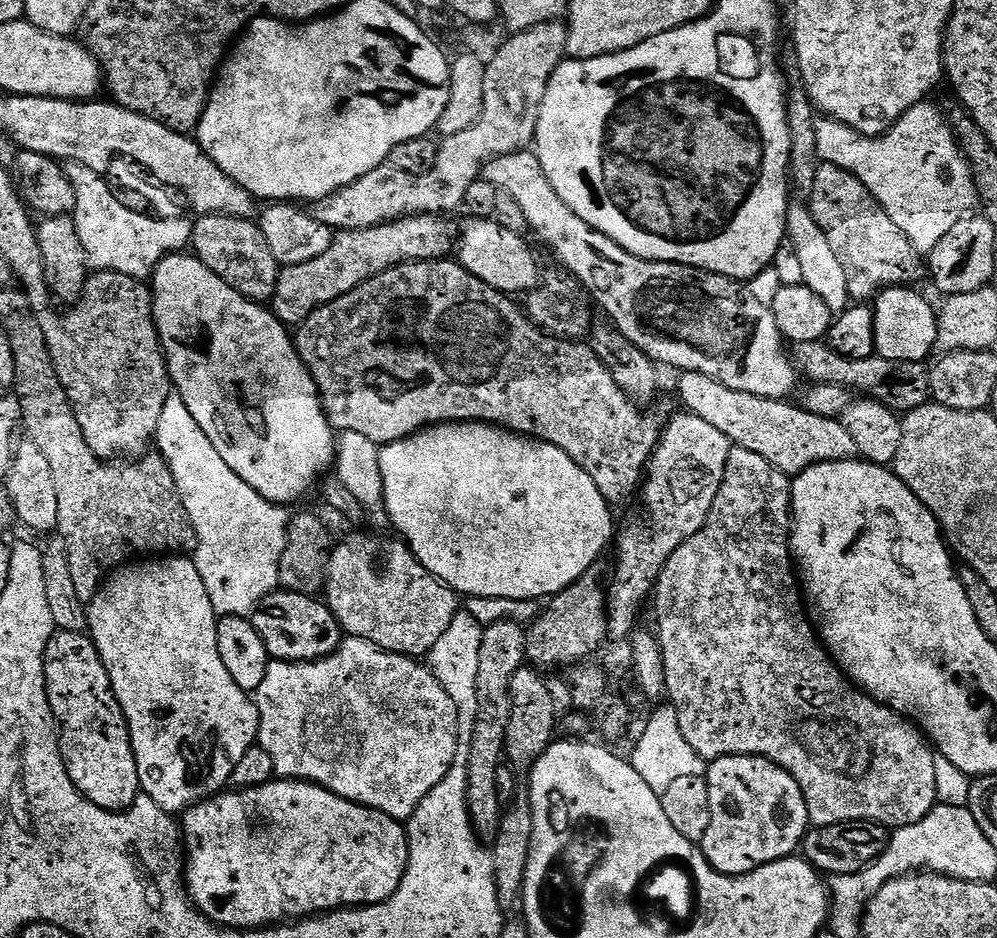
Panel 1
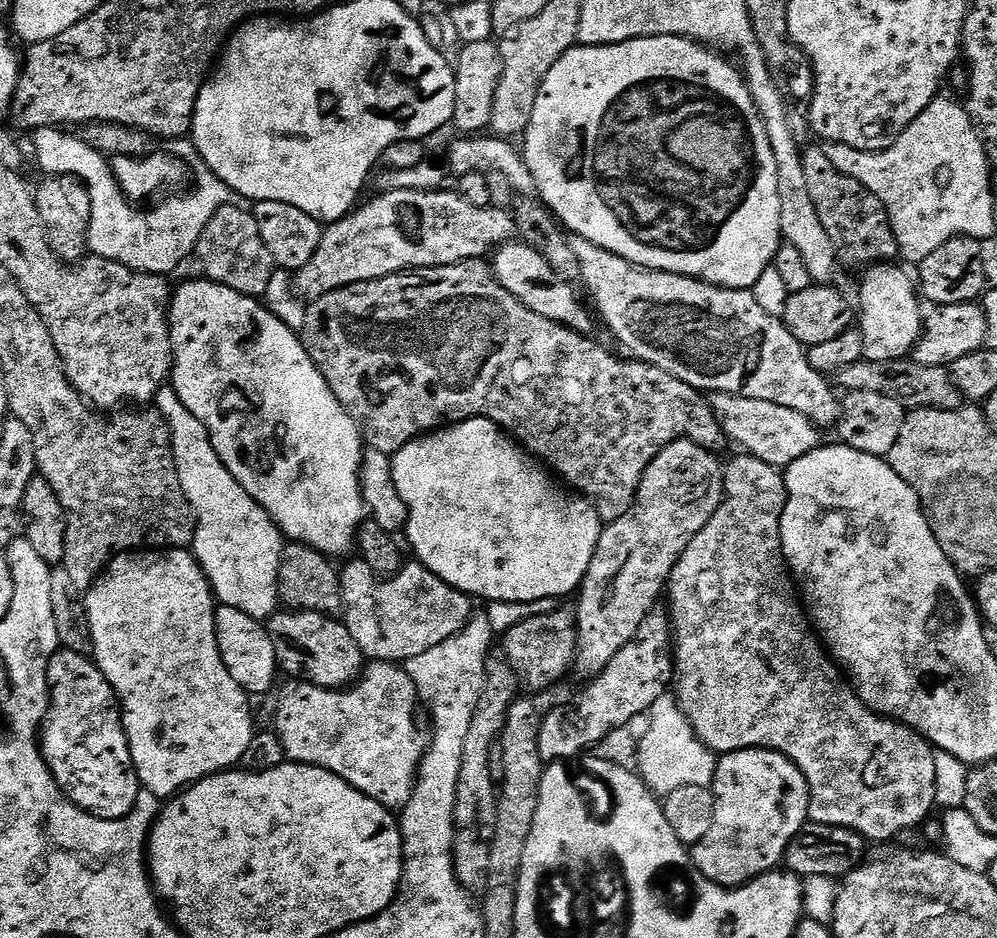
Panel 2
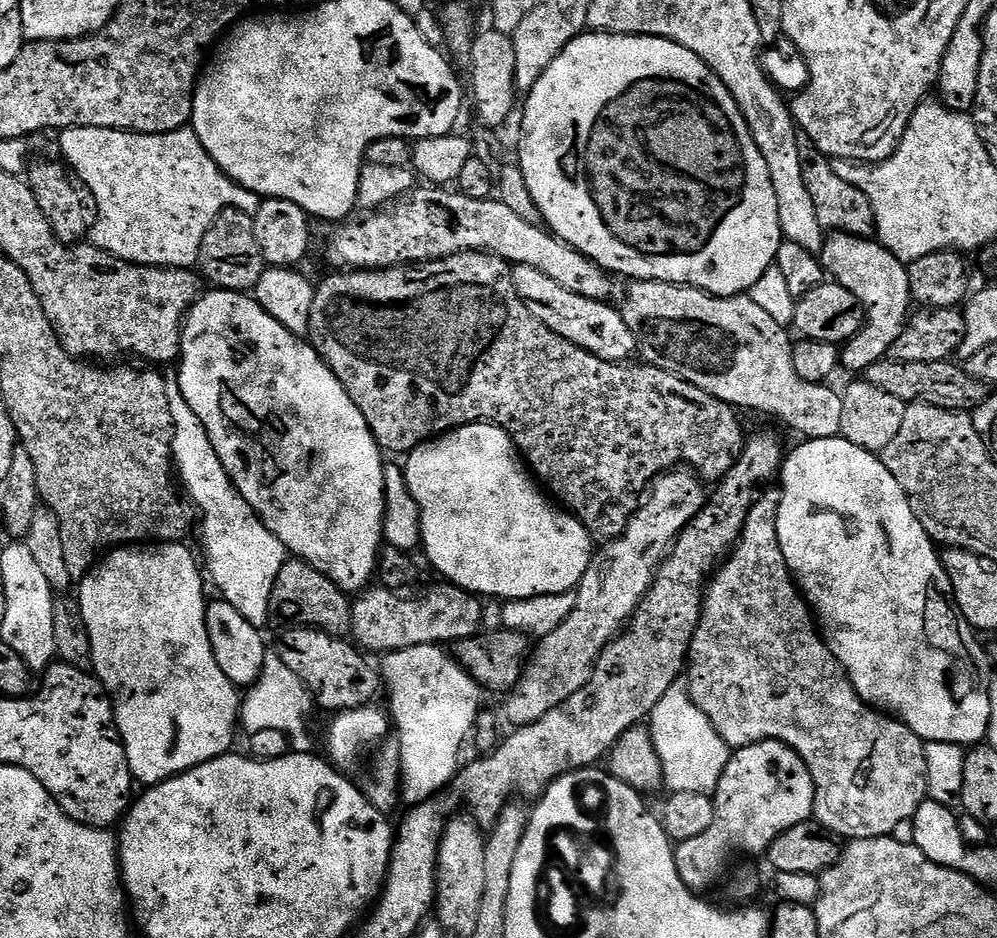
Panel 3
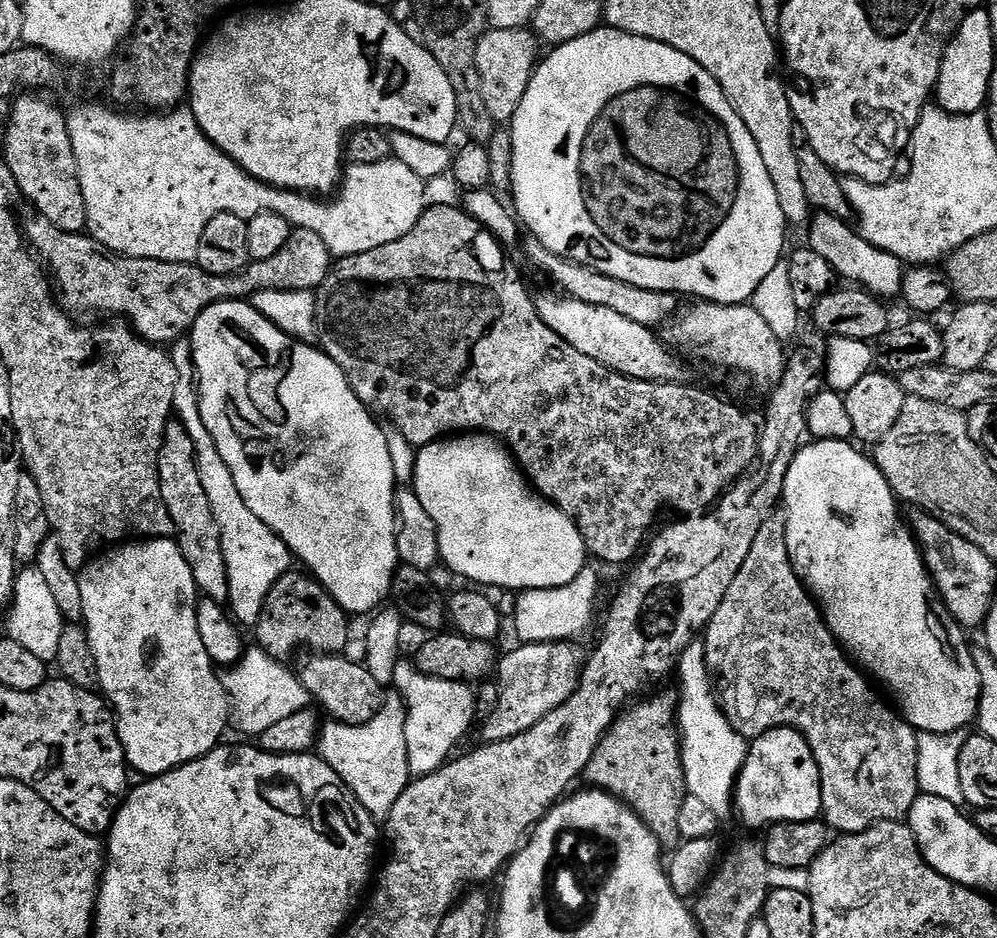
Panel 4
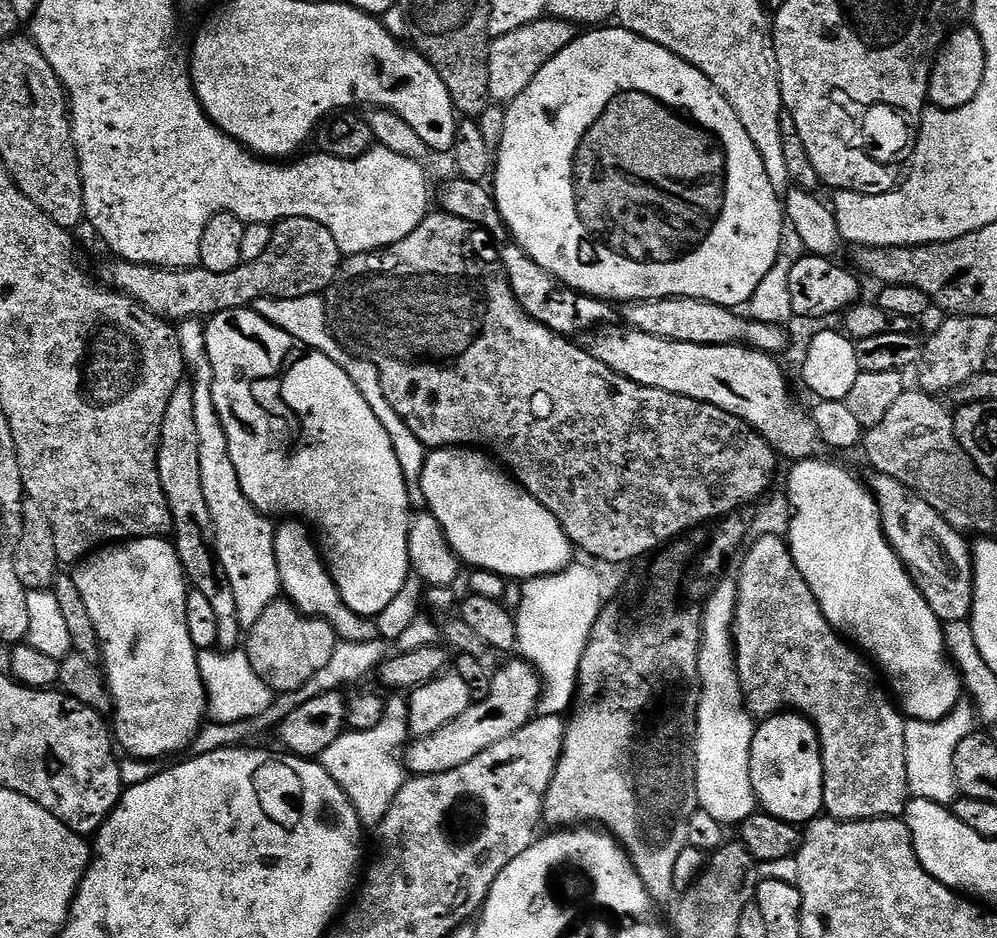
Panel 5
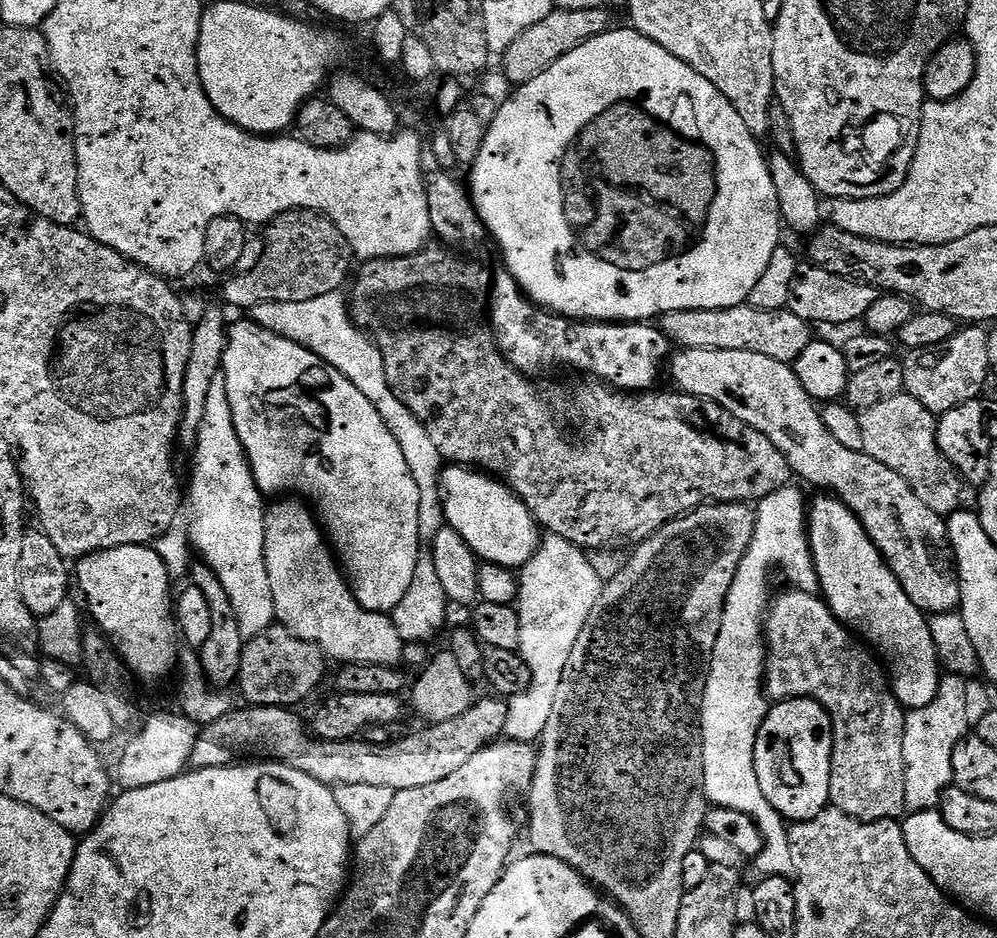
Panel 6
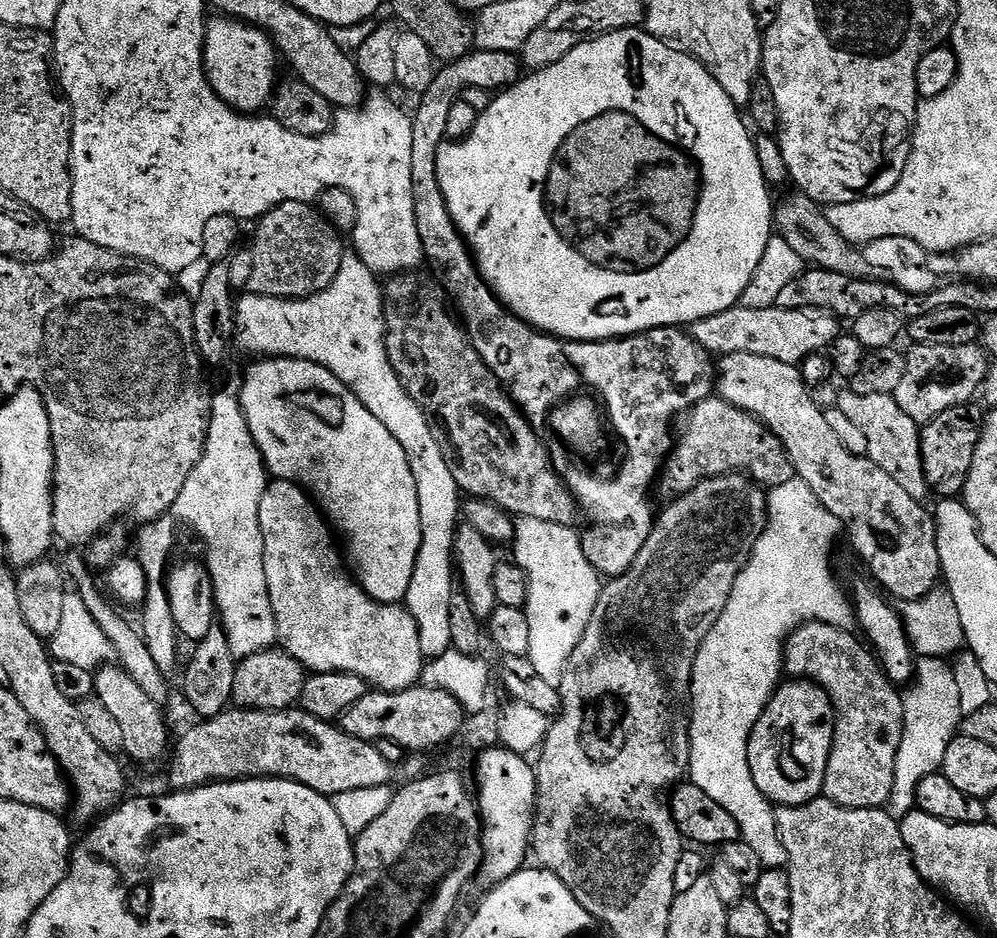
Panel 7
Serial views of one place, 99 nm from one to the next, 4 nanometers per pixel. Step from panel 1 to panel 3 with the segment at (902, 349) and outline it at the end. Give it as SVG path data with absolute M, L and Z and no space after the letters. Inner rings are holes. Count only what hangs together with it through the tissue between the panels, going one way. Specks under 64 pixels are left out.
M845 232L831 233L824 241L823 251L818 255L827 275L835 283L850 290L864 304L867 312L864 328L842 348L843 367L862 374L891 353L894 342L898 342L898 334L902 334L910 319L910 309L914 301L910 290L908 264L875 239L857 238Z

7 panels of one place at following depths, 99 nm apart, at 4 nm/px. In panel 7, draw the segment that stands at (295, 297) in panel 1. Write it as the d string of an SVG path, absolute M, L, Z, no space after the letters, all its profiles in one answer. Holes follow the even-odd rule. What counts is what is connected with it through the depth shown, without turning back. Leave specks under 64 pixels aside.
M737 306L730 310L722 310L722 314L702 318L691 325L690 335L701 344L708 352L723 358L730 354L758 354L762 358L774 358L778 362L801 365L806 358L823 353L831 349L832 344L842 335L840 328L841 321L833 312L828 312L824 308L799 308L790 310L773 306L762 310L750 310L743 306Z

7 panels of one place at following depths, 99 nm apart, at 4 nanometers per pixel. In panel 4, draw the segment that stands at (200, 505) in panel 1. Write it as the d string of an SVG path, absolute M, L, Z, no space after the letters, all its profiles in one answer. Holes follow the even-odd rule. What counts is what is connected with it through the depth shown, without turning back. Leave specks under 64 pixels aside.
M181 338L177 340L175 344L171 345L170 355L174 366L180 372L178 374L178 386L174 390L172 407L179 423L185 425L190 438L196 440L198 472L202 474L202 487L206 490L206 498L210 498L214 518L220 527L222 550L226 554L226 570L230 576L230 594L228 595L230 612L237 625L245 626L244 624L248 624L248 626L254 626L260 620L262 606L266 602L270 590L278 582L278 578L282 578L293 567L294 557L292 551L286 546L286 542L282 542L282 538L278 538L278 534L274 534L274 530L270 530L270 526L266 526L266 522L262 522L262 518L258 518L258 514L254 514L254 510L250 510L250 506L246 506L246 502L242 502L242 494L238 494L238 486L234 486L234 474L230 474L230 466L226 466L226 462L222 462L222 454L218 454L218 446L214 446L214 438L210 434L210 430L206 430L206 426L202 422L196 367L192 361L191 339Z

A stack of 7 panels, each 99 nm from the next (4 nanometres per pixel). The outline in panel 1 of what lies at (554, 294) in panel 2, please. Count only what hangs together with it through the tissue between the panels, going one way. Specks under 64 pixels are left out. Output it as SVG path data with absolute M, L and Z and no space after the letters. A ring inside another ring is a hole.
M468 218L465 221L464 229L458 232L458 263L474 274L474 278L505 294L527 294L540 283L540 264L528 249L524 236L506 230L492 218Z

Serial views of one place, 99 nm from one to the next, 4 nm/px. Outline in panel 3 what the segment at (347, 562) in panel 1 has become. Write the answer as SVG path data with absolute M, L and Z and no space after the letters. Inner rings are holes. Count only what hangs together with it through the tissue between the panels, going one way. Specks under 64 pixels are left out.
M447 582L439 583L425 596L416 596L413 600L400 600L404 599L401 593L383 586L372 586L359 593L352 600L351 635L355 643L361 649L387 654L415 644L448 646L448 643L451 645L477 635L484 620L484 608L480 605L483 603L464 588Z

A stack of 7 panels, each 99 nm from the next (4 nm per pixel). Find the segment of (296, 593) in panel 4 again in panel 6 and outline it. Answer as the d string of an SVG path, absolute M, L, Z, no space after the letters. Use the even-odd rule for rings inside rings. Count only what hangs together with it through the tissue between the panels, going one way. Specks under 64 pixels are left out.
M273 626L251 637L242 650L238 687L249 705L258 708L292 708L324 680L326 657L320 645L311 644L290 630Z

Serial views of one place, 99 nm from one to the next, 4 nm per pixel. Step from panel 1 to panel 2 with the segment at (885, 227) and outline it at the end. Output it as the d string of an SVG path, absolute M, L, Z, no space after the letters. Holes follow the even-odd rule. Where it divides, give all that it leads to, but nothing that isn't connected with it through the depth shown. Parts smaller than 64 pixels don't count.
M808 146L803 149L802 170L806 170L806 188L810 190L810 198L814 198L814 208L818 210L818 218L822 226L826 226L826 234L830 234L830 242L834 242L834 246L838 249L839 259L849 260L852 264L864 264L863 266L875 266L895 261L900 256L900 247L890 218L886 214L886 206L882 206L880 199L870 190L866 190L862 182L850 178L850 174L842 174L842 170L838 170L834 162L826 158L823 147L812 147Z

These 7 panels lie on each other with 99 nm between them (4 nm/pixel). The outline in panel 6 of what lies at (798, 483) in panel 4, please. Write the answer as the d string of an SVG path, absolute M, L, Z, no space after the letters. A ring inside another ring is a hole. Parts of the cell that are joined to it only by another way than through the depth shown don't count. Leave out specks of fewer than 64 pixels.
M831 494L817 496L820 497L813 504L811 501L807 509L806 519L808 544L812 547L812 561L816 567L816 579L824 603L845 628L855 633L861 641L871 645L890 677L892 693L903 708L911 710L929 706L939 693L942 677L940 655L936 652L934 638L930 634L929 617L922 610L918 610L914 602L910 602L906 590L902 590L898 578L894 578L890 566L866 534L862 522L848 509L848 505Z

